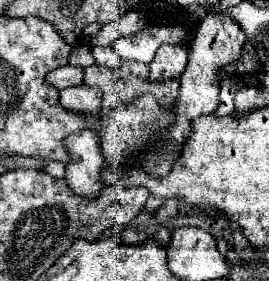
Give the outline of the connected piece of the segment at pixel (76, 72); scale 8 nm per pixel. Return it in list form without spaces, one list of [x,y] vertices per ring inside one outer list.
[[[70,64],[60,66],[56,70],[52,70],[50,76],[46,76],[46,84],[56,88],[56,90],[64,90],[70,86],[80,86],[82,84],[82,68],[74,68]]]

